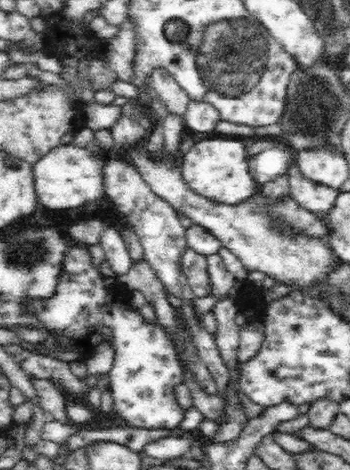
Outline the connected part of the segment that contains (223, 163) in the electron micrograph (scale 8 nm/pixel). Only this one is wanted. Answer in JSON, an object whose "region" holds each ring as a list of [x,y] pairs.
{"region":[[[201,139],[194,143],[187,153],[181,154],[183,178],[199,194],[215,202],[236,204],[253,195],[258,184],[251,175],[247,163],[247,150],[241,141],[235,139]]]}

